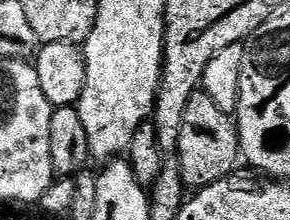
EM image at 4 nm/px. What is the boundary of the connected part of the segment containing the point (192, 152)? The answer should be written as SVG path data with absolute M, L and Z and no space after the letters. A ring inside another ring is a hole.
M204 90L191 94L187 110L183 110L183 126L179 126L176 158L186 189L200 190L234 175L233 167L241 156L241 143L234 117L219 110Z

